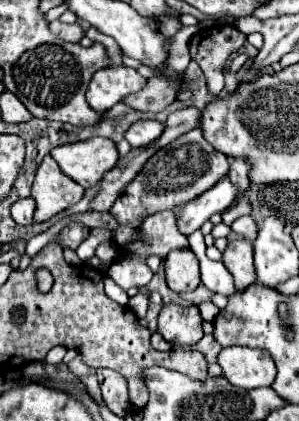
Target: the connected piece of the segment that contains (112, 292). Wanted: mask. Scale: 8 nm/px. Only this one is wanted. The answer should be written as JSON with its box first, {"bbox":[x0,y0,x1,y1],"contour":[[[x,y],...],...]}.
{"bbox":[104,274,129,306],"contour":[[[107,274],[104,275],[104,290],[110,299],[120,305],[126,306],[129,301],[126,291],[116,285]]]}

